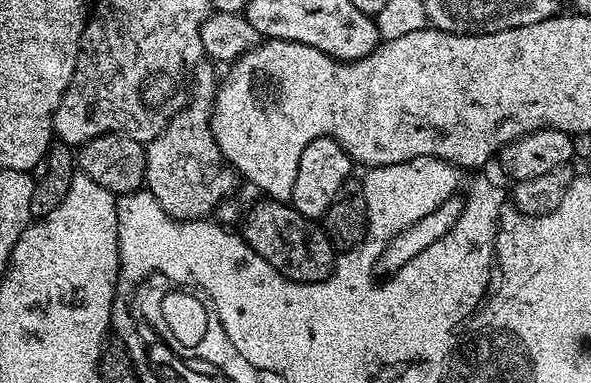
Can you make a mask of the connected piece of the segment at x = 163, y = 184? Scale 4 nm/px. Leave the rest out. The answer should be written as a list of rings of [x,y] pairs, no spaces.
[[[209,98],[198,99],[182,108],[182,112],[172,117],[170,124],[160,132],[146,148],[146,182],[145,186],[160,201],[160,205],[174,219],[205,219],[213,216],[213,211],[221,205],[234,191],[236,172],[220,153],[220,145],[216,145],[216,137],[210,128],[210,112],[212,103]]]

